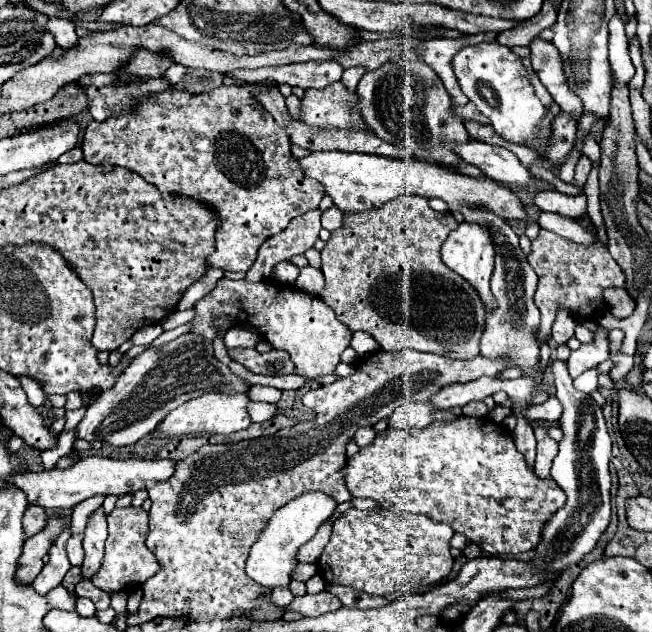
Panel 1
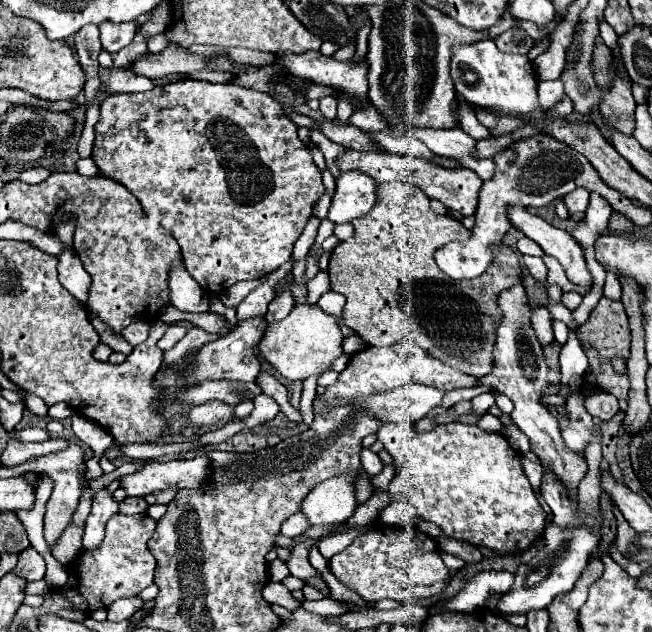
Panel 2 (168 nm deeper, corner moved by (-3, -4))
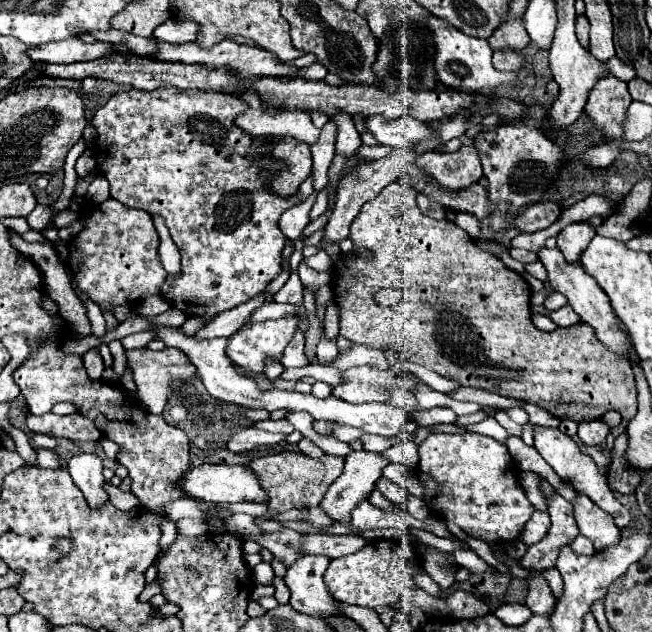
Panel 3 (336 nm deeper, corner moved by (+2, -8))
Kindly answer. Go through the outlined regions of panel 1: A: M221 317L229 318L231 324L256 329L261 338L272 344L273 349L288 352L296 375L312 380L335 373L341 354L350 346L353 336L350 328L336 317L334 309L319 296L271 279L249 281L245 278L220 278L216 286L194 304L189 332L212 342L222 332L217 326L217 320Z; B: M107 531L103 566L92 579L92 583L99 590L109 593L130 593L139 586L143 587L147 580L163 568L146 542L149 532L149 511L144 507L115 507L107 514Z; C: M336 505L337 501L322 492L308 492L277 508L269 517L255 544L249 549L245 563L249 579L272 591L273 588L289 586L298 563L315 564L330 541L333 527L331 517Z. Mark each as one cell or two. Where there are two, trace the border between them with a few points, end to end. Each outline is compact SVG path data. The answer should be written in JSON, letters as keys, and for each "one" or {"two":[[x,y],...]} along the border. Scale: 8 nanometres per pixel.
{"A":"one","B":"one","C":{"two":[[330,519],[326,519],[311,538],[297,550],[295,557],[299,562]]}}

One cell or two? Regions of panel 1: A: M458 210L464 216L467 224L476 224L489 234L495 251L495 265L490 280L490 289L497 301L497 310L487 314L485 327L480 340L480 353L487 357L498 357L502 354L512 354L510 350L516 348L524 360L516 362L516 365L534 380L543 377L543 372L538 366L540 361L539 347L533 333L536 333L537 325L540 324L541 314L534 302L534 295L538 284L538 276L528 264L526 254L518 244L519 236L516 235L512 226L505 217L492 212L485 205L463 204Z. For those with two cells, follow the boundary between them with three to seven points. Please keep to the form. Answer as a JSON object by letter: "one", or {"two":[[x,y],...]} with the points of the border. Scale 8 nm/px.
{"A":"one"}

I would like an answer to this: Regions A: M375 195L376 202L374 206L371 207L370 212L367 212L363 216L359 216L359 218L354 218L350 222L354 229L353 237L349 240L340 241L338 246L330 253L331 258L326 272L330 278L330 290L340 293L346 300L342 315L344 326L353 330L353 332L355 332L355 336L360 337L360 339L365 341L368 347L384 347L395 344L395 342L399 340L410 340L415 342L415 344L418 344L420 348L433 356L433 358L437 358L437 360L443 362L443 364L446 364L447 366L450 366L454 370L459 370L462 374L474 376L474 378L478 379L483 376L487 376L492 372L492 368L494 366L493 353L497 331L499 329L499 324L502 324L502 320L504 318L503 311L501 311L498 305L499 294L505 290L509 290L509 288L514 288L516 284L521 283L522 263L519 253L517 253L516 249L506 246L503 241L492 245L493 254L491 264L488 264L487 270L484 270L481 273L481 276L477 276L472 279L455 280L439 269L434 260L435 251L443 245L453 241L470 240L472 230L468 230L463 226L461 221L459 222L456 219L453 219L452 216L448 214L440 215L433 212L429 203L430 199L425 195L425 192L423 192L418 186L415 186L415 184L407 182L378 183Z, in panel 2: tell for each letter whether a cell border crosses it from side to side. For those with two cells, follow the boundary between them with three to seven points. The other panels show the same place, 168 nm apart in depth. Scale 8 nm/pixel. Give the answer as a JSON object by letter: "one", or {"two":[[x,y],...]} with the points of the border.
{"A":"one"}

